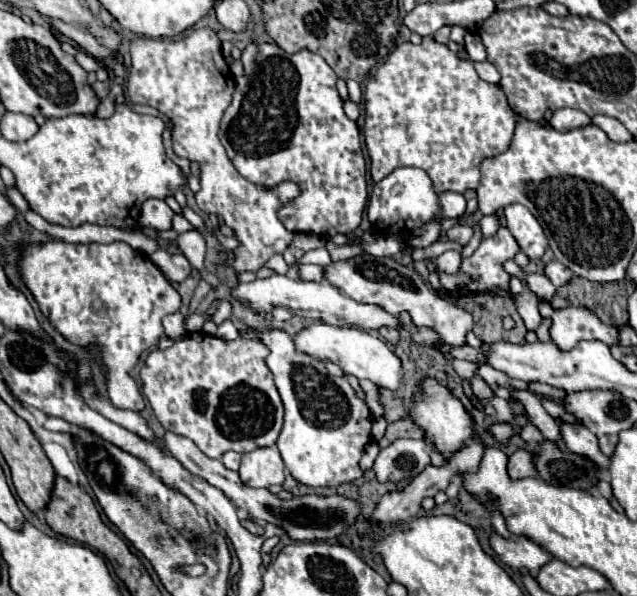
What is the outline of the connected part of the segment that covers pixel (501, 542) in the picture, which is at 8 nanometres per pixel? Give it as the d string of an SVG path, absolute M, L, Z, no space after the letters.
M491 528L487 534L487 540L493 552L501 558L501 562L507 564L515 574L519 574L519 570L525 568L531 574L531 578L535 578L535 572L539 572L539 568L543 568L547 560L553 560L551 552L547 552L545 548L539 548L539 544L535 544L533 540L527 540L527 536L511 534L509 538L505 538Z

